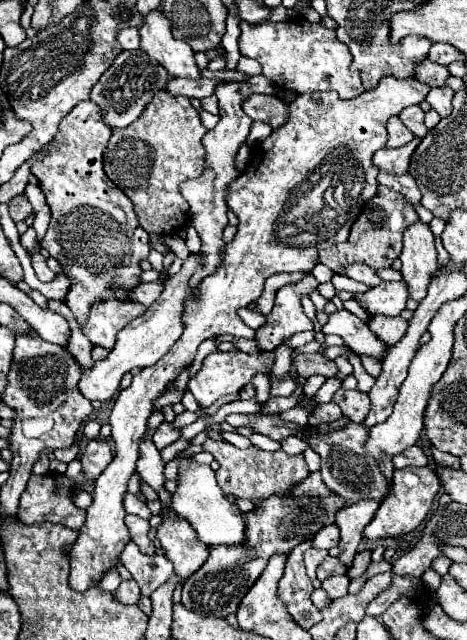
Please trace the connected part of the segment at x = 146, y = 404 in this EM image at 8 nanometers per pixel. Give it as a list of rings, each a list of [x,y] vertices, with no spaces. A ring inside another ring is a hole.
[[[383,77],[377,89],[365,91],[355,99],[343,101],[337,97],[335,91],[327,93],[307,93],[307,95],[297,95],[295,101],[289,103],[287,109],[287,121],[277,127],[261,145],[259,151],[255,153],[251,165],[245,169],[243,175],[239,175],[233,183],[231,189],[227,189],[227,207],[237,215],[239,225],[237,225],[237,235],[233,241],[225,243],[223,249],[223,261],[215,273],[207,275],[201,285],[197,295],[193,295],[185,303],[185,313],[183,313],[183,335],[175,341],[175,345],[163,355],[155,365],[143,367],[143,371],[133,377],[131,385],[127,389],[121,389],[109,423],[113,427],[113,441],[115,441],[115,459],[105,467],[105,471],[97,477],[95,489],[93,489],[93,503],[87,507],[87,521],[79,529],[79,537],[71,549],[69,563],[71,563],[71,575],[69,575],[69,585],[75,591],[85,591],[93,581],[99,581],[103,573],[111,567],[115,567],[119,553],[123,551],[125,543],[129,541],[129,529],[125,525],[125,509],[123,509],[123,497],[127,493],[127,483],[131,475],[135,473],[135,465],[139,459],[139,441],[143,433],[147,431],[147,417],[151,415],[151,401],[157,399],[163,391],[165,385],[171,379],[177,379],[183,367],[187,367],[195,355],[199,343],[205,339],[213,339],[217,335],[233,335],[233,337],[243,337],[243,339],[255,339],[255,331],[247,327],[237,311],[241,307],[247,307],[251,301],[259,299],[263,291],[263,281],[273,275],[273,273],[309,273],[315,269],[319,263],[319,251],[329,249],[335,243],[345,243],[349,237],[349,229],[359,217],[363,205],[377,193],[377,169],[371,163],[371,157],[377,149],[383,149],[387,143],[387,119],[393,115],[399,115],[401,109],[409,105],[419,105],[429,87],[419,83],[415,77],[409,79],[395,79],[395,77]],[[325,205],[329,205],[333,211],[321,211]]]

